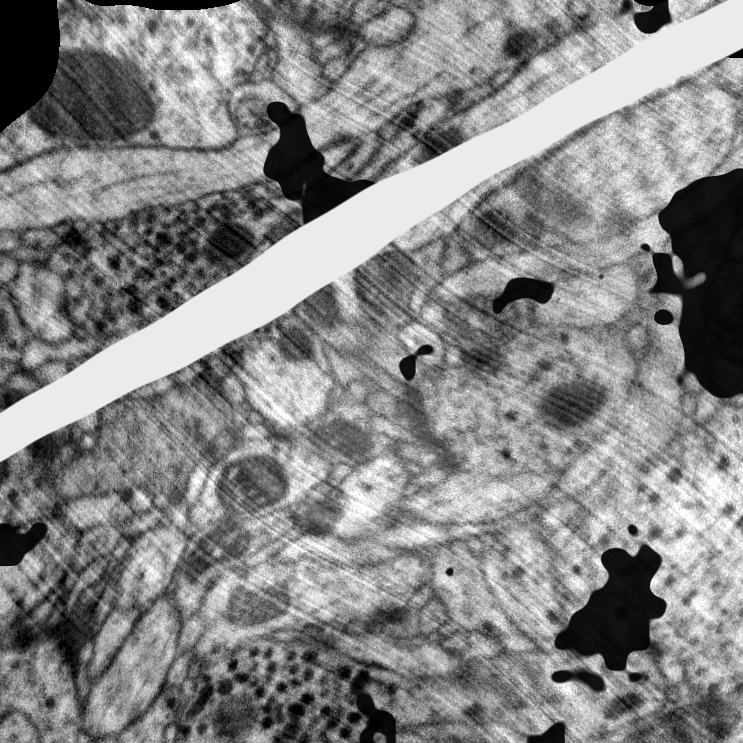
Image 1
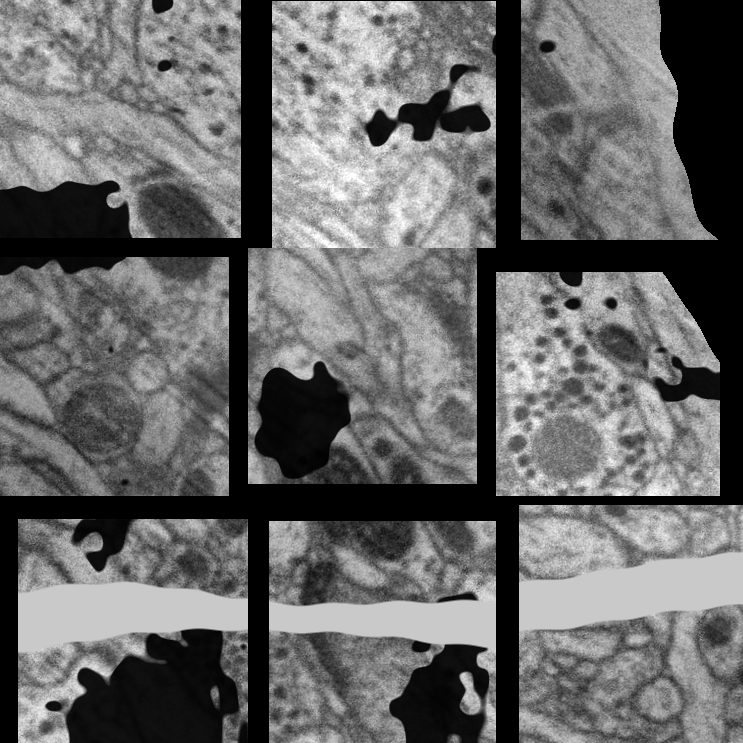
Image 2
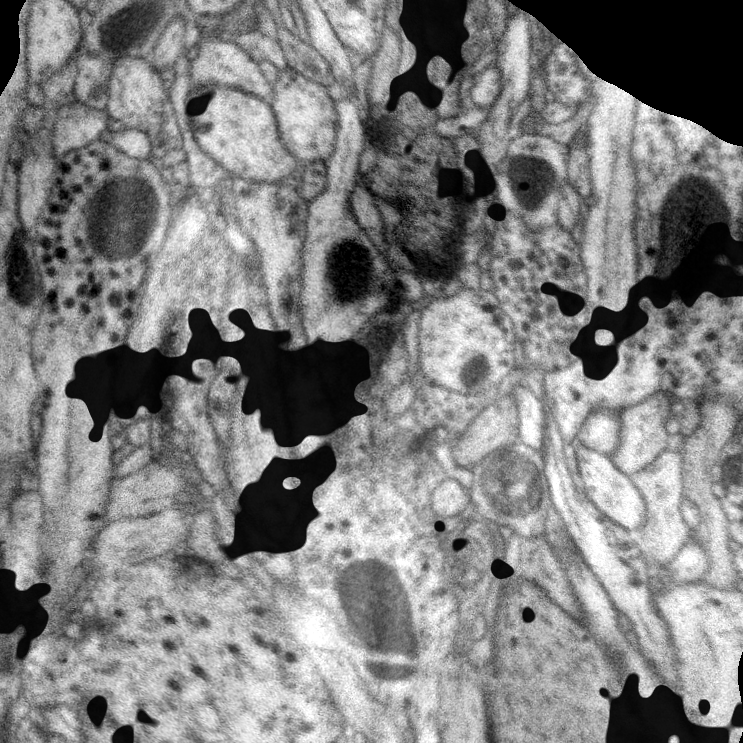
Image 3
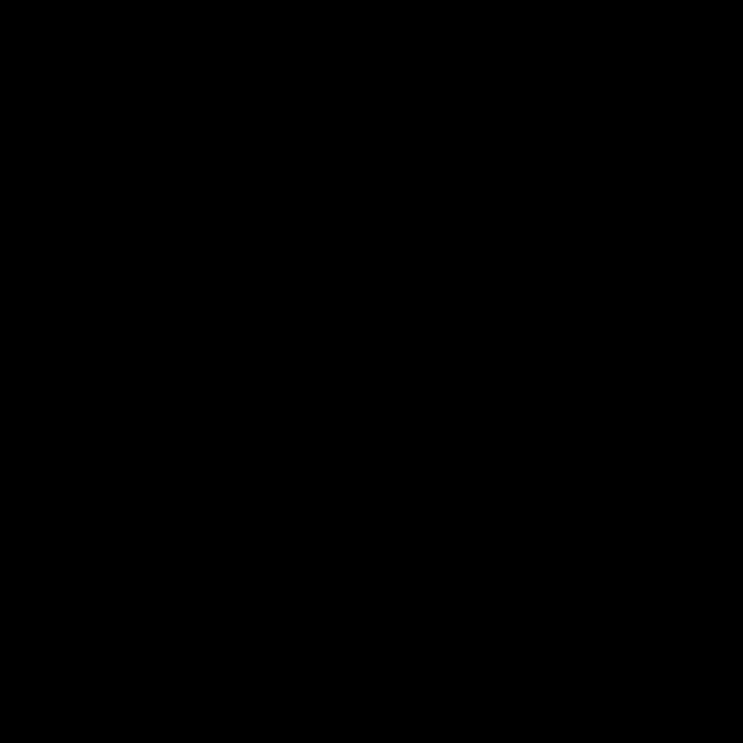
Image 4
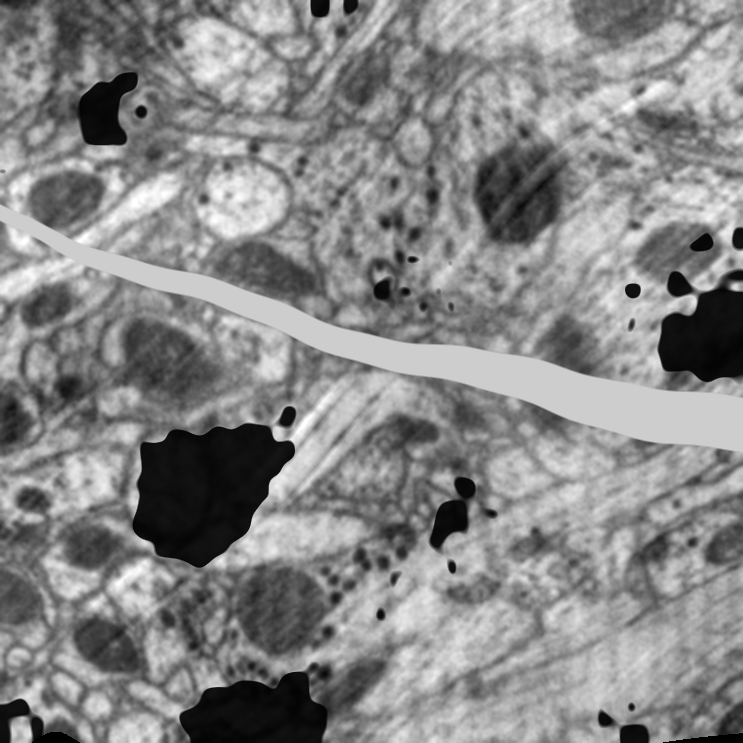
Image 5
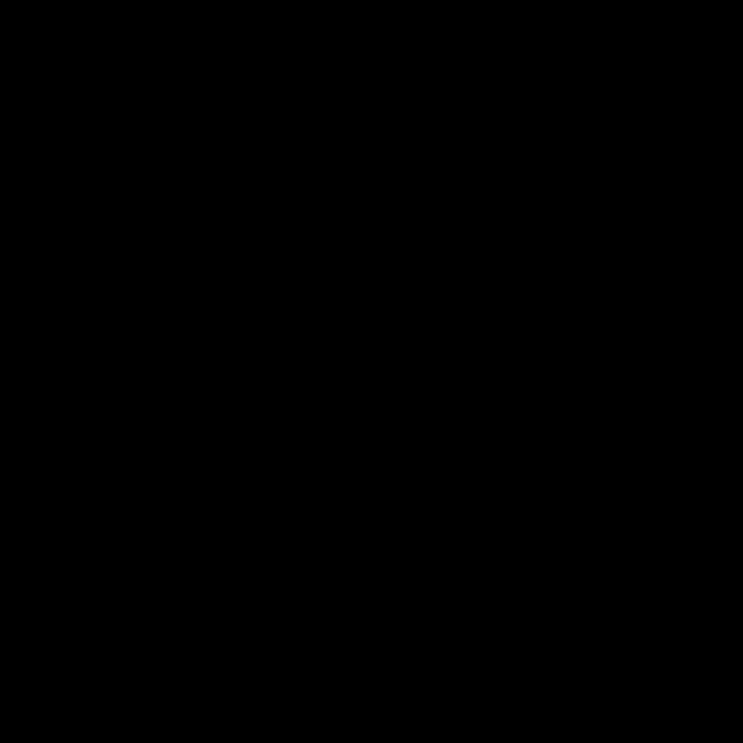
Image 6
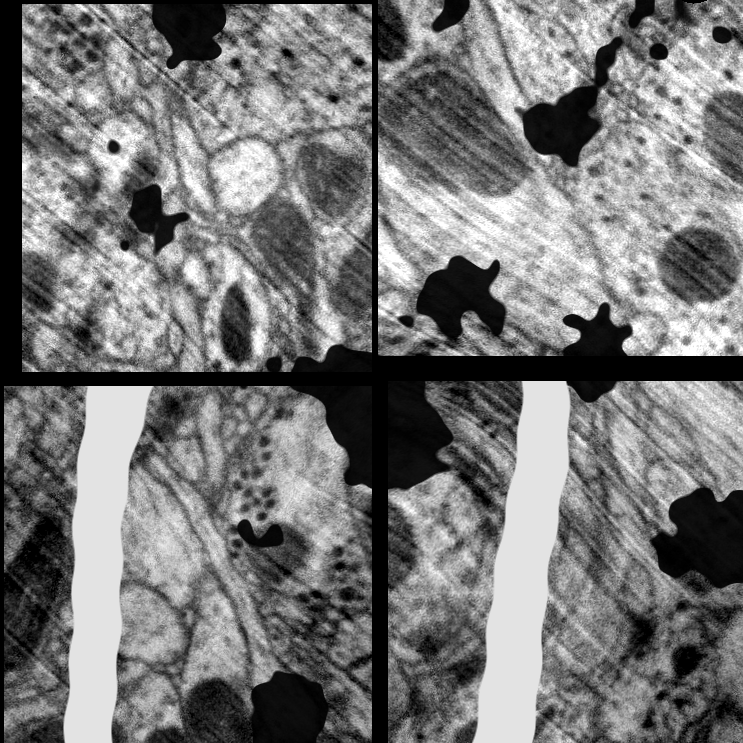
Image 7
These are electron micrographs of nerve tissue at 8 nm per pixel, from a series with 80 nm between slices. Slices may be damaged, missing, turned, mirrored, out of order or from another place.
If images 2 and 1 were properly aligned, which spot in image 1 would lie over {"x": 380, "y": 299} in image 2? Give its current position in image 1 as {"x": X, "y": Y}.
{"x": 425, "y": 566}

